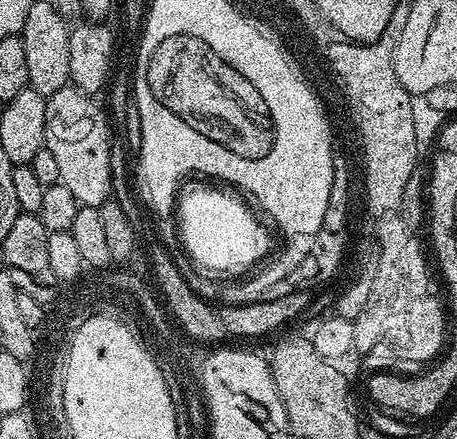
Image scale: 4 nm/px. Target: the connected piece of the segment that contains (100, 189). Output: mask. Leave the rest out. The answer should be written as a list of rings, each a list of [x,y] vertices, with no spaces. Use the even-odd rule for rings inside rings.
[[[67,84],[64,88],[60,88],[60,92],[49,95],[46,100],[46,145],[44,147],[48,152],[52,152],[57,166],[60,168],[61,182],[72,191],[72,196],[76,196],[79,206],[103,206],[111,197],[110,194],[110,126],[106,123],[106,114],[100,107],[94,103],[95,99],[89,94],[85,94],[83,90],[78,90],[73,84]]]

